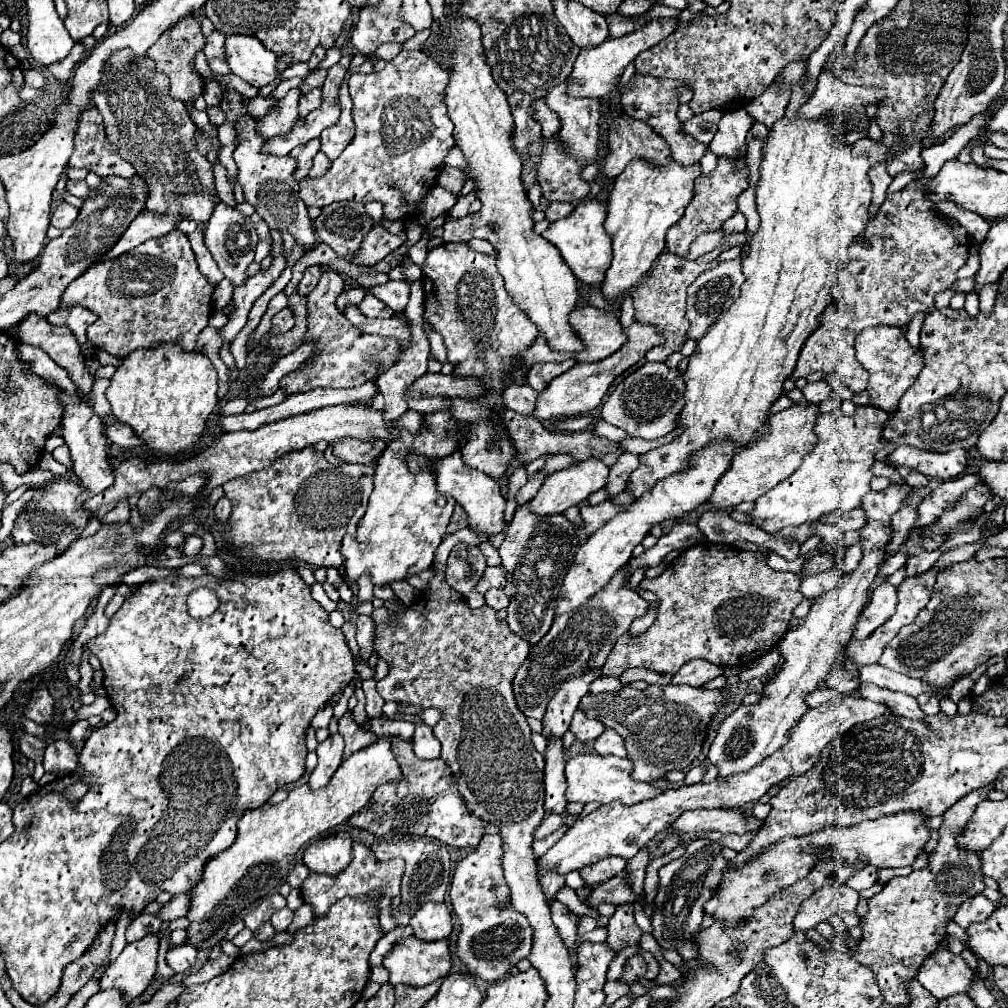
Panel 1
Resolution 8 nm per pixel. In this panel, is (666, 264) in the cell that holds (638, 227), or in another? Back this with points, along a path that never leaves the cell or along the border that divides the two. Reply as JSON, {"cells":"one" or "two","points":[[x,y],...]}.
{"cells":"two","points":[[630,294],[650,271],[654,262],[660,257],[660,254],[666,250]]}

